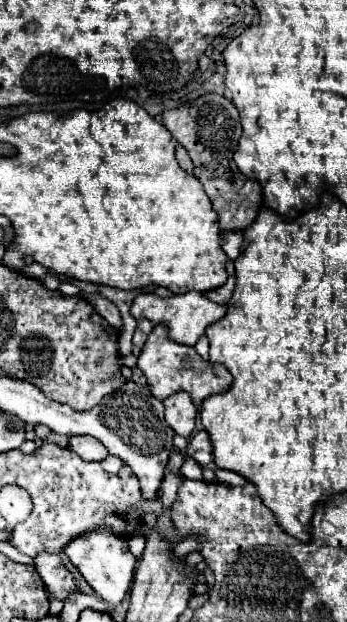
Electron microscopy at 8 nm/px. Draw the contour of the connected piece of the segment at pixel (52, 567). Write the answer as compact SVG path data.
M41 554L41 558L35 558L35 568L43 578L47 590L59 600L65 600L67 592L77 588L73 576L67 572L57 554Z

